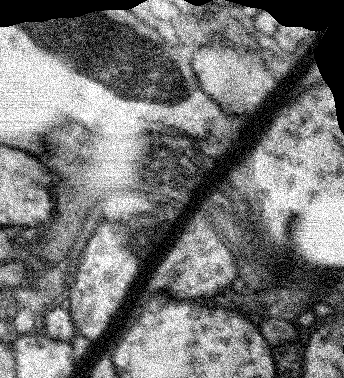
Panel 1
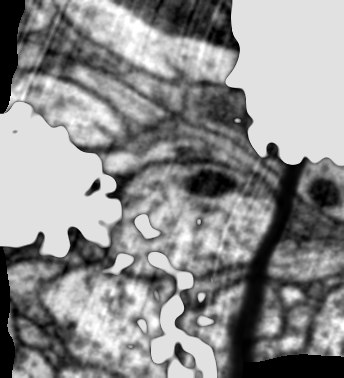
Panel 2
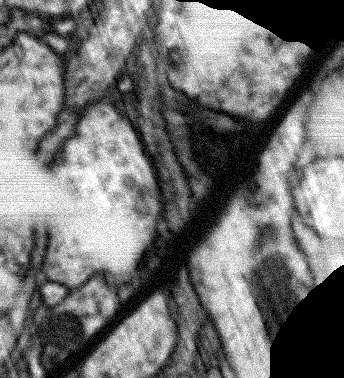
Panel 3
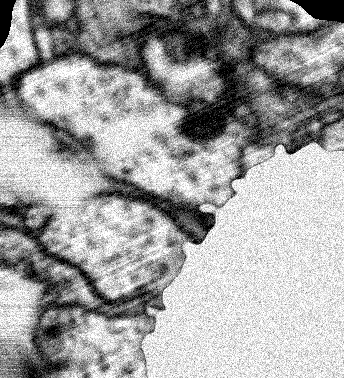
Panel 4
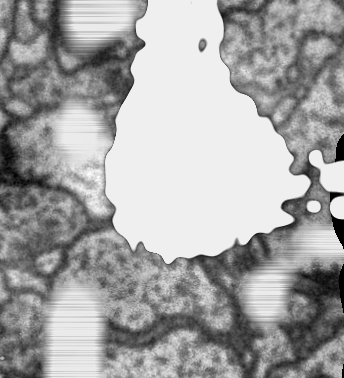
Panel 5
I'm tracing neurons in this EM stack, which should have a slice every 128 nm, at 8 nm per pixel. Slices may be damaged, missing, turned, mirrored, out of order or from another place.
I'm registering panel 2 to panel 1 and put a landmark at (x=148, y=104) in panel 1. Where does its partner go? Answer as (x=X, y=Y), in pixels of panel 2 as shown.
(x=186, y=39)

